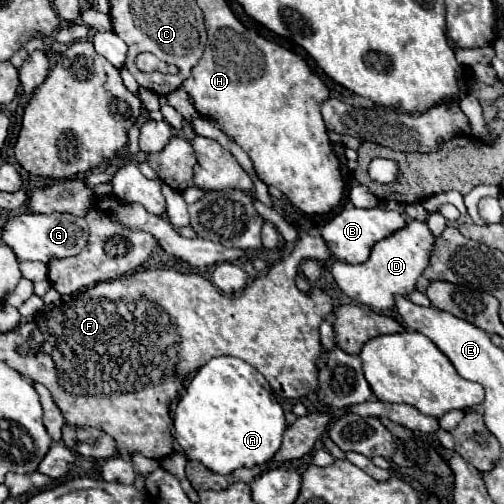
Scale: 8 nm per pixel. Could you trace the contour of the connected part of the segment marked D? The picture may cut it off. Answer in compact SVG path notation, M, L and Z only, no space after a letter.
M410 218L404 228L396 230L394 234L386 236L384 240L376 242L372 248L372 254L362 264L346 264L346 262L334 262L332 264L332 276L340 290L350 296L352 300L366 304L374 310L388 310L394 306L394 296L402 294L408 296L420 278L420 274L430 264L430 256L436 248L436 236L428 228L428 222Z

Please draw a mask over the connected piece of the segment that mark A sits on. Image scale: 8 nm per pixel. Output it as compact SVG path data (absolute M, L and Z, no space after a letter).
M218 356L204 364L192 378L174 412L174 428L176 442L180 444L188 460L198 460L216 474L230 474L238 468L252 468L256 464L268 462L282 444L286 422L284 410L278 404L270 384L256 368L234 356Z

